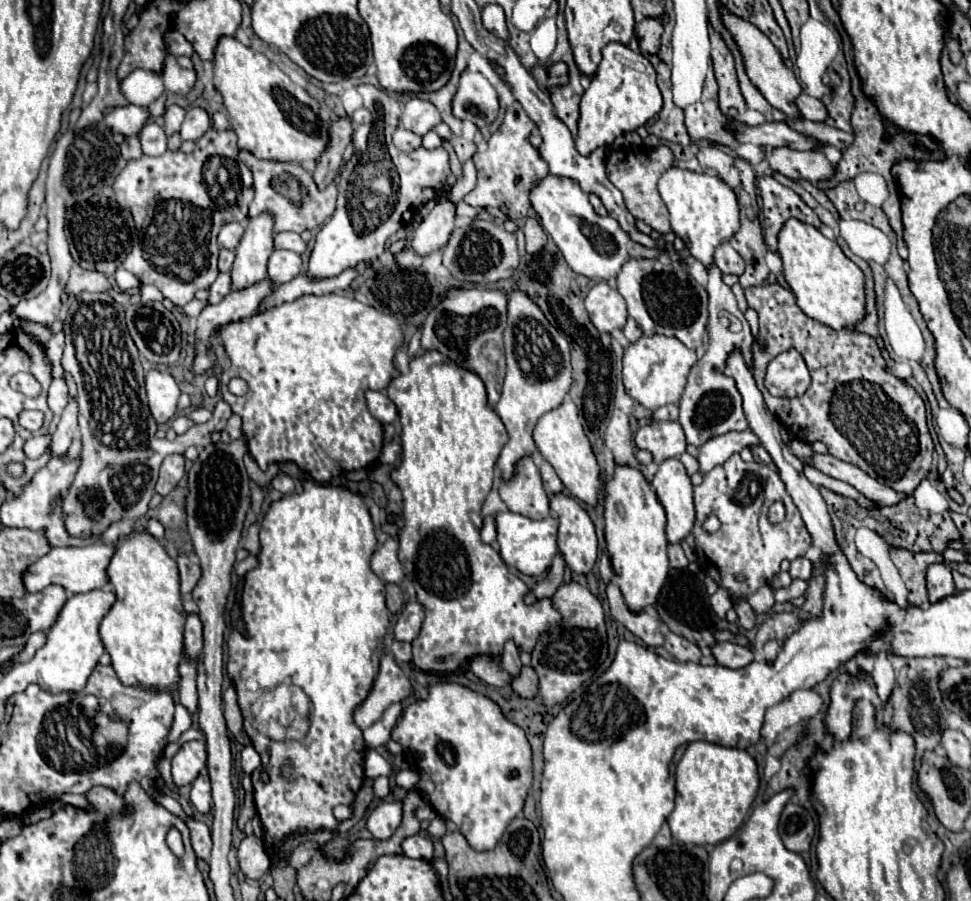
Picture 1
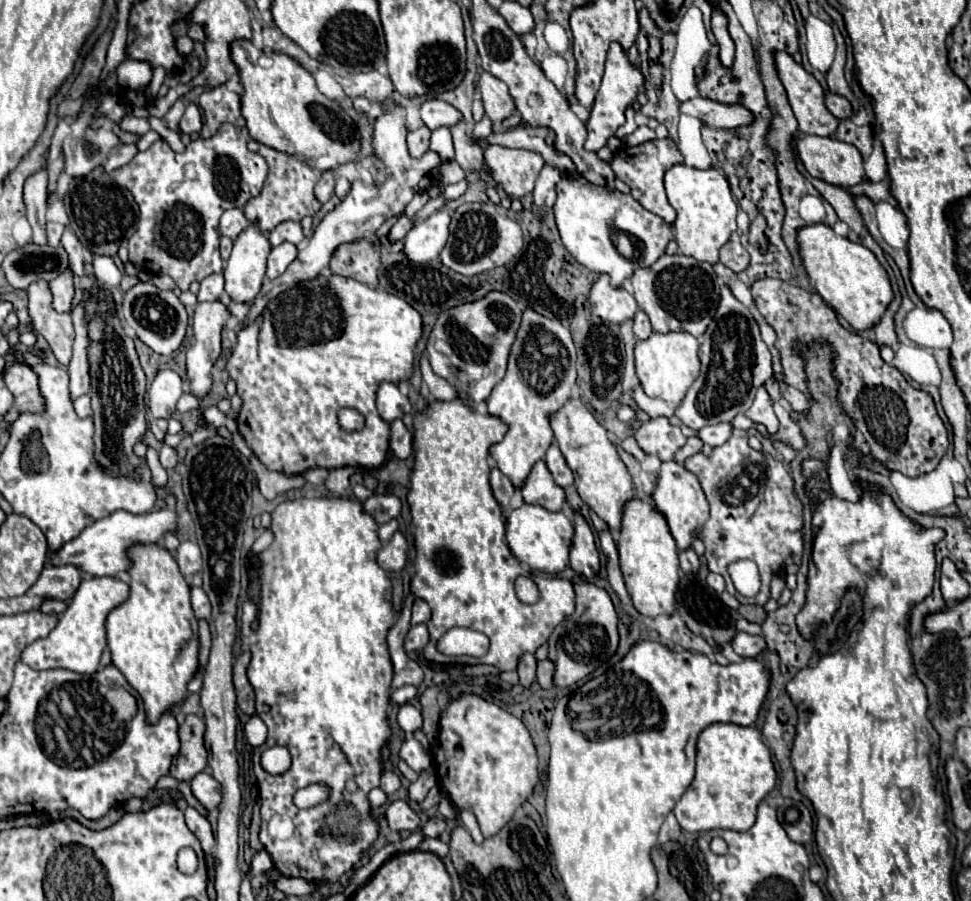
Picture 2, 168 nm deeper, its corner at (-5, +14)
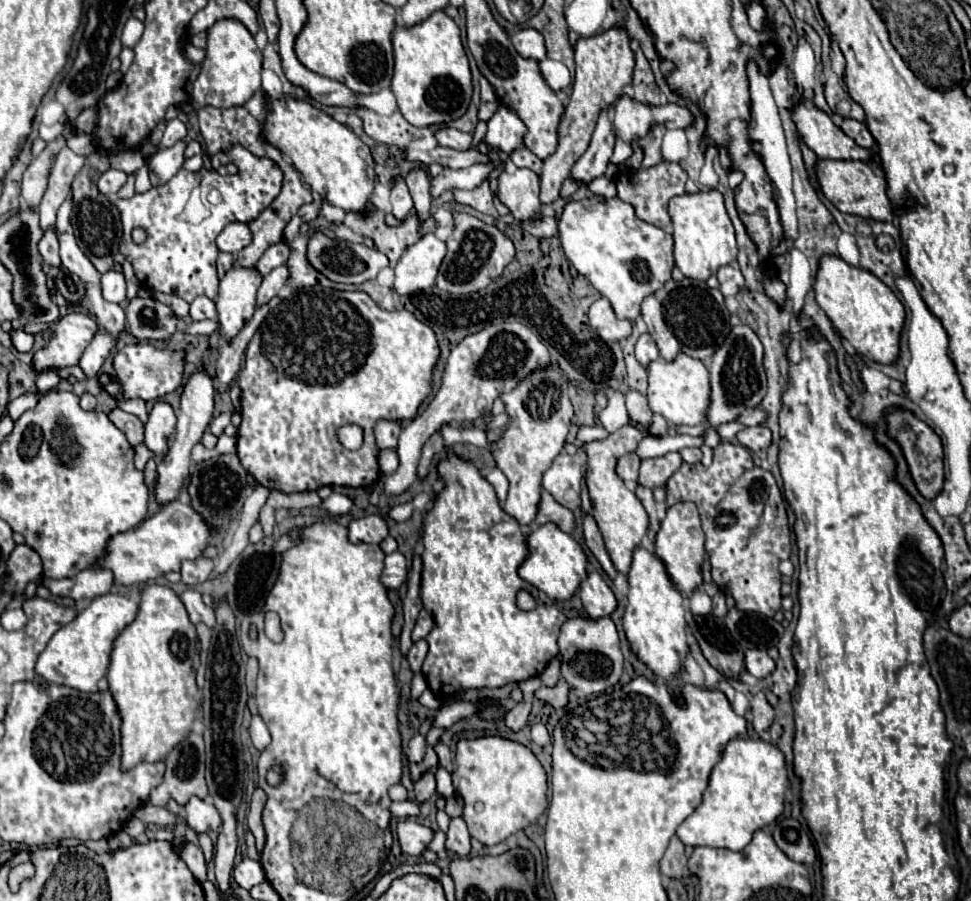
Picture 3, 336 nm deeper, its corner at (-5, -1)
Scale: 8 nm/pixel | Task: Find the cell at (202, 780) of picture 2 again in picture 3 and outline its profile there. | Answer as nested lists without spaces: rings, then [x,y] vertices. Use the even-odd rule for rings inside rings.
[[[197,797],[189,799],[189,803],[185,805],[185,819],[187,819],[187,825],[197,833],[215,831],[221,825],[219,811],[211,803],[205,803]]]

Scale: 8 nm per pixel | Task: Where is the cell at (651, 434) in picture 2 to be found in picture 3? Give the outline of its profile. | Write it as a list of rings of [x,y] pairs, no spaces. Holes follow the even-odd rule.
[[[669,453],[663,457],[655,459],[643,459],[641,469],[639,469],[639,485],[647,489],[657,489],[667,483],[667,479],[681,467],[681,457],[679,453]]]

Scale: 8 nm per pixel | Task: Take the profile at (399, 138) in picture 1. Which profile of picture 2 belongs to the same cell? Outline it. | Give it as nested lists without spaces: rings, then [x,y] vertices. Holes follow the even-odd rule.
[[[421,126],[417,130],[409,130],[407,132],[407,146],[409,146],[409,152],[411,156],[423,156],[429,148],[429,128],[427,126]]]

